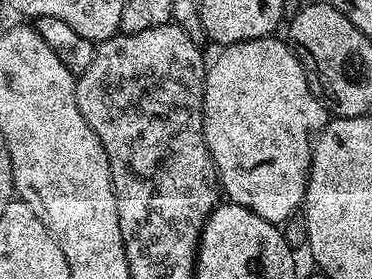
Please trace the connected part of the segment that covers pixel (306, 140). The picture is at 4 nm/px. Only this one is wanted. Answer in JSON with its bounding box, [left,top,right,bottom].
[202,36,328,224]

